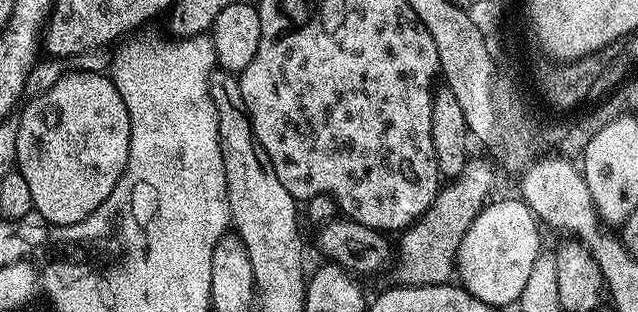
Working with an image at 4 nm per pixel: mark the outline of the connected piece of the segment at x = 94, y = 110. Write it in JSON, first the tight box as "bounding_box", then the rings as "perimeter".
{"bounding_box":[16,72,132,226],"perimeter":[[[68,72],[65,76],[57,75],[52,81],[50,90],[46,90],[41,96],[31,97],[27,102],[28,105],[26,105],[27,103],[23,105],[24,113],[18,116],[16,168],[22,174],[22,178],[26,178],[26,183],[30,185],[30,198],[35,215],[39,216],[41,221],[52,226],[82,222],[87,216],[94,214],[94,210],[98,210],[98,206],[102,206],[102,202],[106,202],[106,198],[110,198],[110,190],[114,190],[114,186],[118,186],[118,178],[122,178],[128,165],[132,123],[130,114],[126,114],[126,102],[122,102],[122,94],[118,94],[111,75],[104,73],[103,76],[100,72]]]}

